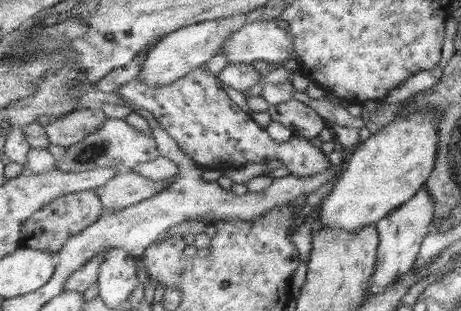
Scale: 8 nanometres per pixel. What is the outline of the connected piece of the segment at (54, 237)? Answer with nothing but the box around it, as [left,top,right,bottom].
[20,189,104,253]

